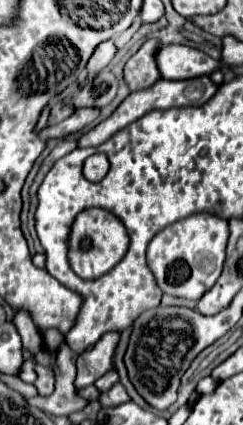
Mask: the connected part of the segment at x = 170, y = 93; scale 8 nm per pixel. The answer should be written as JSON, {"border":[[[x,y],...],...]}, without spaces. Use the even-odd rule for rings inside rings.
{"border":[[[200,76],[200,78],[192,78],[192,80],[182,80],[182,82],[172,82],[172,80],[158,80],[152,88],[148,90],[138,90],[138,92],[132,92],[118,108],[116,112],[106,118],[104,122],[96,124],[94,128],[90,128],[88,132],[82,134],[82,138],[78,140],[78,146],[80,148],[86,148],[86,146],[98,146],[102,144],[104,140],[108,140],[114,132],[118,132],[120,128],[128,126],[130,122],[134,122],[136,118],[144,116],[146,112],[150,110],[158,110],[158,108],[170,108],[170,106],[202,106],[204,102],[208,102],[214,94],[216,94],[218,86],[208,78],[208,76]]]}

